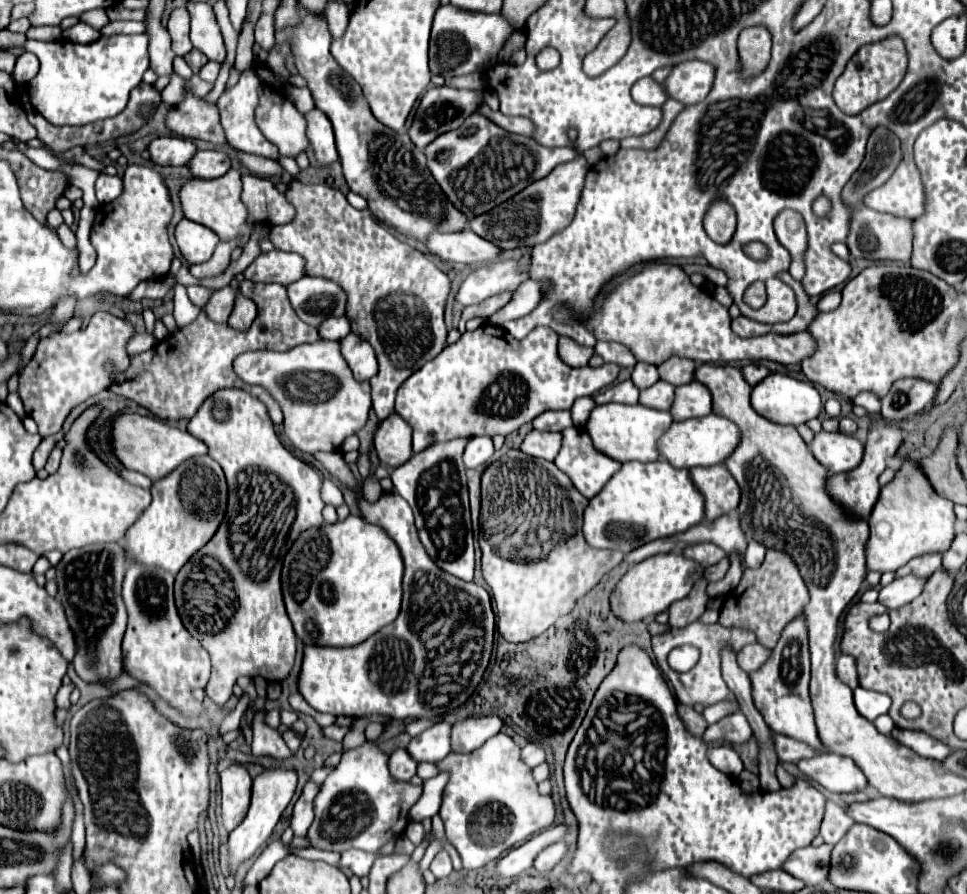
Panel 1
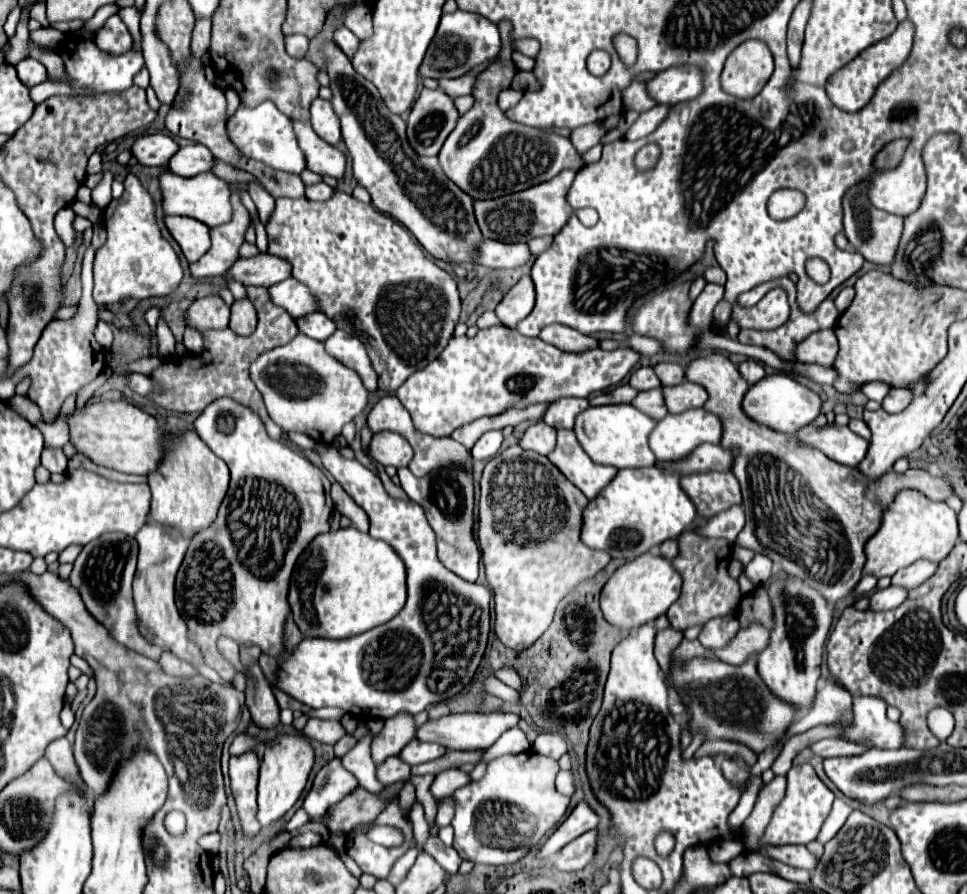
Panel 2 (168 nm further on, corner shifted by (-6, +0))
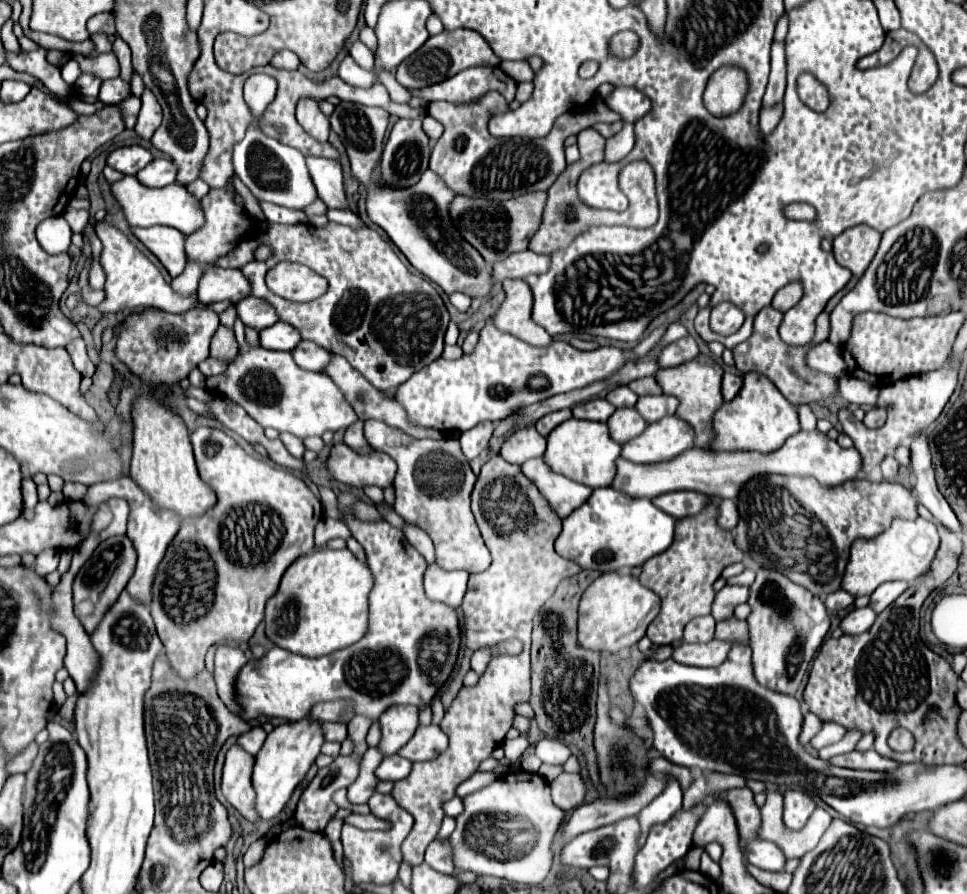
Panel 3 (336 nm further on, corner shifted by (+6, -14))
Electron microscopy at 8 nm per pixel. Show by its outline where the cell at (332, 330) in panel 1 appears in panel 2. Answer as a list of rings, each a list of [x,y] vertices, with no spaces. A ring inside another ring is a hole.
[[[316,312],[316,314],[306,314],[304,318],[296,318],[296,324],[300,326],[300,332],[306,334],[308,338],[314,338],[314,340],[326,340],[334,330],[334,322],[324,316],[322,312]]]

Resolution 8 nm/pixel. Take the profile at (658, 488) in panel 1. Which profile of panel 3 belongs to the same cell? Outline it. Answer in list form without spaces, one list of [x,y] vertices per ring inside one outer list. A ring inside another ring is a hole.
[[[596,488],[576,512],[562,520],[562,534],[556,540],[556,552],[578,562],[582,568],[598,572],[634,568],[642,566],[672,544],[674,524],[676,518],[654,506],[650,498],[632,498],[614,488]]]

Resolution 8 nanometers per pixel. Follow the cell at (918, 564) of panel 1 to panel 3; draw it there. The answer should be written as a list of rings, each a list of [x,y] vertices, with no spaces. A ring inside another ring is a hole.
[[[884,582],[882,586],[878,586],[874,590],[874,594],[870,596],[870,606],[876,610],[876,612],[882,612],[884,608],[888,608],[900,594],[906,592],[910,584],[908,582]]]

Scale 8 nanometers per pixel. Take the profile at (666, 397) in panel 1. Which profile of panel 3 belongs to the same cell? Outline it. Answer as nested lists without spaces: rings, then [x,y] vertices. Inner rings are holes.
[[[620,408],[612,414],[612,420],[608,420],[608,426],[612,428],[612,438],[620,440],[624,444],[624,442],[640,436],[648,424],[638,414],[636,408]]]

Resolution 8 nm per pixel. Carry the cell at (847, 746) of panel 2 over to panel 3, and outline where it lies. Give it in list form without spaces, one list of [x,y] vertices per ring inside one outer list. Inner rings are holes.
[[[854,750],[854,752],[842,754],[842,756],[834,756],[828,762],[834,766],[856,768],[856,770],[892,770],[892,768],[896,768],[894,760],[880,756],[876,750],[866,750],[866,752]]]

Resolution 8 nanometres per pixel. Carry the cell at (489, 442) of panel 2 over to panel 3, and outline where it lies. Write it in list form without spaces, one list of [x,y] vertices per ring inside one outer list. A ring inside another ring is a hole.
[[[484,422],[484,424],[478,424],[476,428],[460,434],[460,446],[462,446],[466,460],[474,460],[476,456],[480,456],[482,450],[488,448],[492,430],[494,430],[492,422]]]

